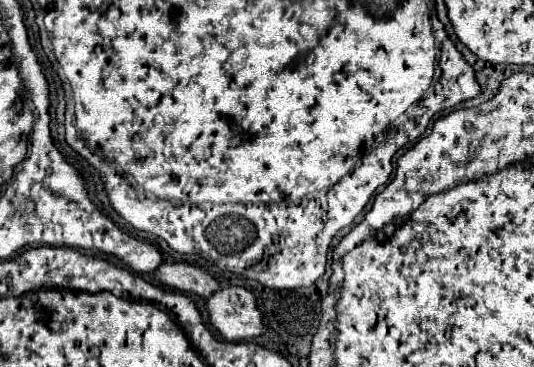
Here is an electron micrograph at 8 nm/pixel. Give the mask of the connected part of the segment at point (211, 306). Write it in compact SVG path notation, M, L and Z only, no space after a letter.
M229 286L215 292L211 298L205 300L207 310L211 314L211 324L219 330L225 340L253 340L265 332L263 312L257 308L257 298L251 290L241 286Z

